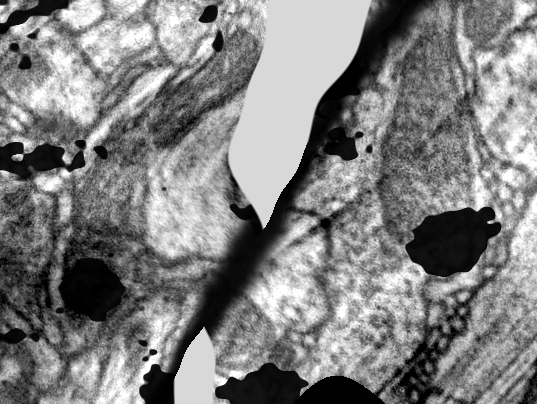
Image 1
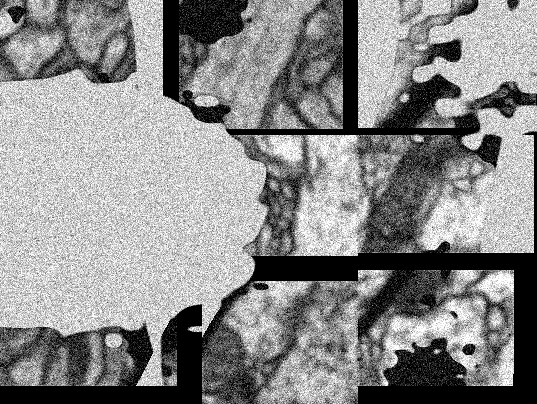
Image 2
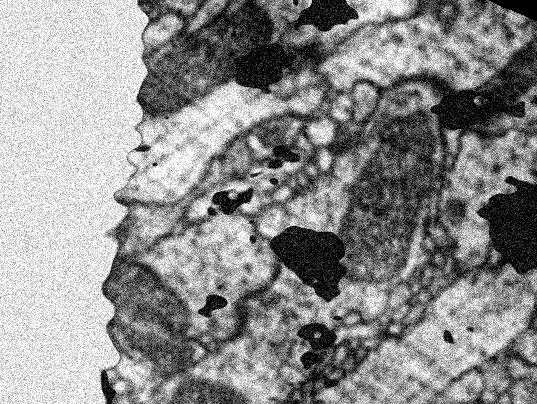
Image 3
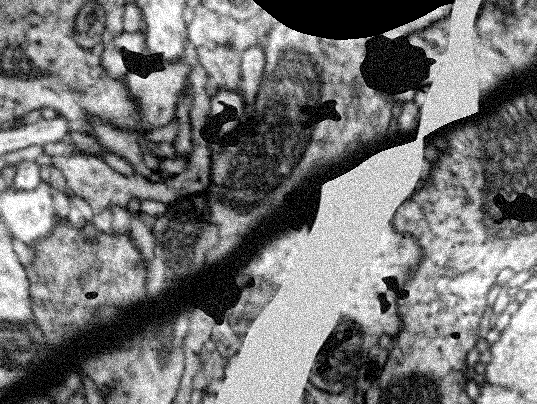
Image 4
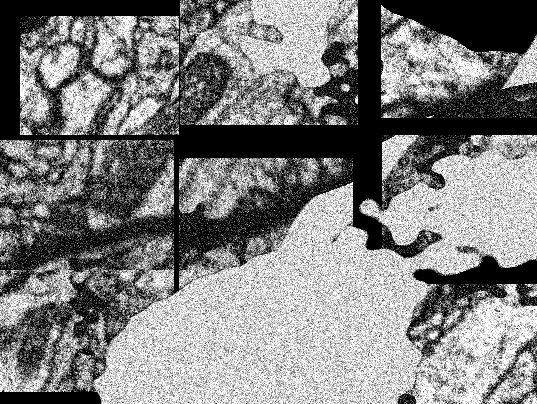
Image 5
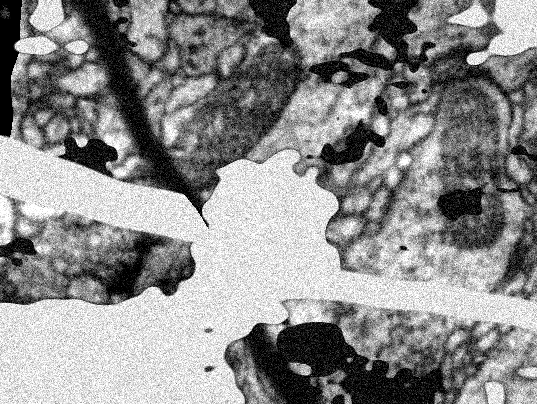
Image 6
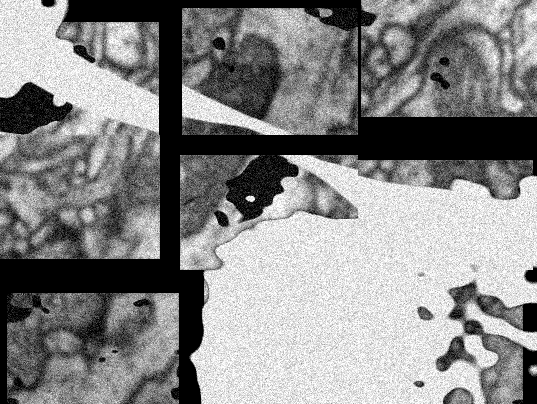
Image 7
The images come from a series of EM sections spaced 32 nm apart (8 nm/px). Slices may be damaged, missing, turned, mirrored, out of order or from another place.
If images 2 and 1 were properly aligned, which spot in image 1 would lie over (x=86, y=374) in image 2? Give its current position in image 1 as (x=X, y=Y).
(x=142, y=368)

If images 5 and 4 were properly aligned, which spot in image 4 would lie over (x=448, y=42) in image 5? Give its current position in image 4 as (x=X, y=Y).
(x=532, y=26)

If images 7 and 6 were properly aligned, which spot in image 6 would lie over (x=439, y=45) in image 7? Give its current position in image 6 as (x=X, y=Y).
(x=454, y=93)

